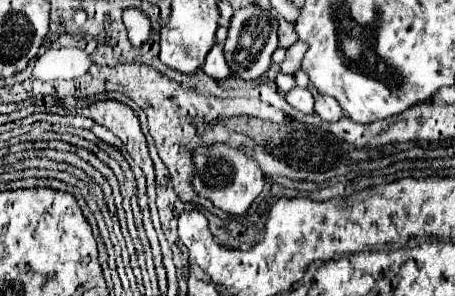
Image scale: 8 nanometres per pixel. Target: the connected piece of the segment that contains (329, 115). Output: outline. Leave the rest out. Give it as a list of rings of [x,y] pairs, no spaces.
[[[317,96],[315,98],[315,112],[323,122],[337,122],[343,116],[341,106],[331,96]]]

